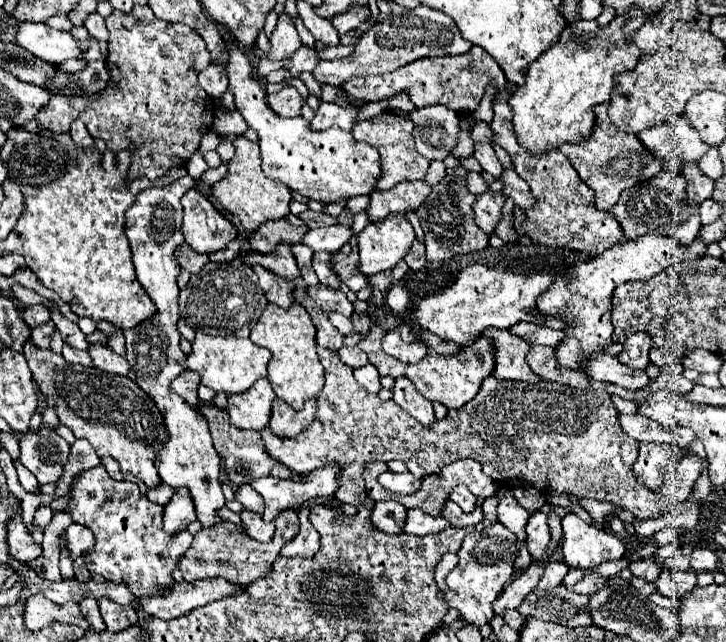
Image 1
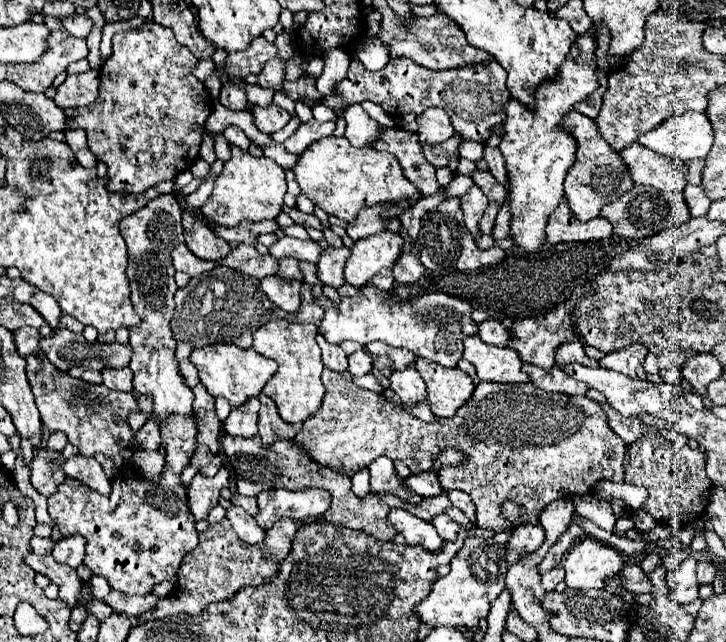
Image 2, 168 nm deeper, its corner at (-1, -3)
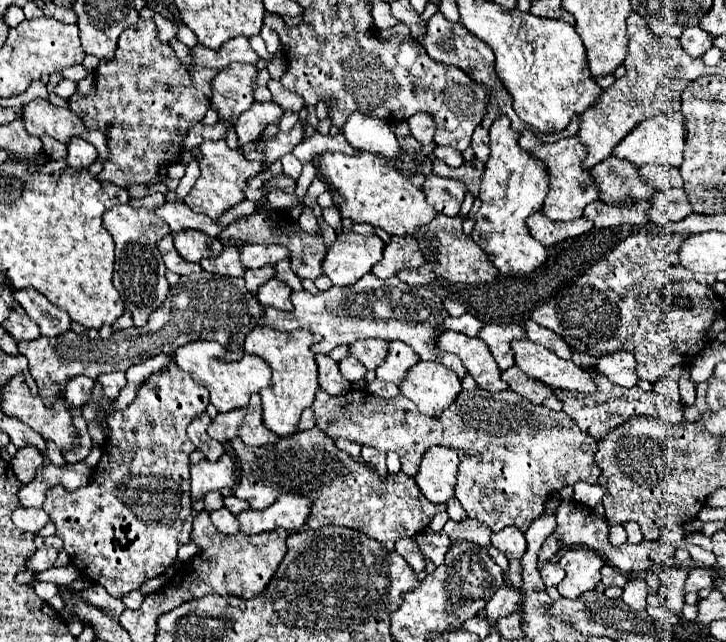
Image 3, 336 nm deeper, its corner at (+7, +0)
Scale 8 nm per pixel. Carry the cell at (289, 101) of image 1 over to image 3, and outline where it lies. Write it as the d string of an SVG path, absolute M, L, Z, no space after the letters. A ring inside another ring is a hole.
M253 103L251 109L241 113L235 119L235 131L239 135L239 145L247 145L261 137L267 125L277 123L283 115L283 109L277 103Z

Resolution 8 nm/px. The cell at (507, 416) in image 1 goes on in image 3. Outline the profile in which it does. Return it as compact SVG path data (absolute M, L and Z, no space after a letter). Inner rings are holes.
M319 387L315 403L315 427L323 431L333 441L347 439L359 445L375 447L383 453L395 451L401 457L401 471L409 477L415 477L423 453L431 445L445 445L463 449L467 457L459 463L455 497L461 501L463 509L469 517L485 523L491 531L501 531L507 525L515 525L525 531L535 517L539 517L545 509L545 501L553 491L559 491L565 485L573 485L577 481L585 481L595 485L601 477L601 467L595 461L597 439L583 433L577 423L565 411L553 411L545 405L533 405L531 401L519 397L515 391L461 391L457 401L451 403L439 417L425 417L407 397L383 399L367 391L347 391L343 395L329 395Z

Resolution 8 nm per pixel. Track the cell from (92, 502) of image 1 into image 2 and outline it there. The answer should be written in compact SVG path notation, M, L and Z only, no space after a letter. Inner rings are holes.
M175 414L175 416L167 416L165 422L157 422L157 424L159 424L159 430L161 430L161 446L163 446L163 450L165 450L165 468L163 468L163 472L161 472L159 476L155 476L155 478L145 478L145 476L141 476L141 474L133 474L133 472L137 472L135 466L133 466L133 464L127 464L127 468L119 468L117 476L113 478L113 488L111 488L111 494L109 494L109 496L101 496L99 492L93 492L93 490L89 490L89 488L83 486L83 484L73 484L73 478L67 478L67 480L59 486L59 490L49 498L49 512L51 512L51 516L55 518L57 528L61 530L61 534L63 534L65 538L79 534L79 536L83 536L83 538L87 540L83 564L85 564L95 576L107 578L109 586L111 586L113 590L117 590L117 592L123 592L123 594L137 594L137 596L149 594L151 588L153 588L153 584L159 584L159 582L163 582L163 580L167 580L167 578L173 578L173 576L177 574L177 570L179 570L179 564L181 564L183 556L185 556L187 552L191 552L191 550L199 544L199 536L197 536L197 530L195 530L195 520L191 520L191 512L187 512L187 486L179 480L183 468L189 464L191 452L195 452L195 448L197 448L197 442L195 442L197 416L193 416L193 414L191 414L191 416L179 416L179 414Z

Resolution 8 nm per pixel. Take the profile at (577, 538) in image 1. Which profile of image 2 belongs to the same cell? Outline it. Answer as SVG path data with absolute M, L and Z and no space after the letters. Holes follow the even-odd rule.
M585 538L571 548L563 560L563 568L567 572L567 588L601 590L605 588L605 582L623 568L623 560L615 548L593 538Z

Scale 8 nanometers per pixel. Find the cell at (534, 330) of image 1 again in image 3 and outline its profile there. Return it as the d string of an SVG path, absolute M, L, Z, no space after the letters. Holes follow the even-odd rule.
M465 313L461 317L447 317L447 321L443 323L445 331L459 331L469 337L475 337L481 327L483 327L483 323L477 317L473 317L471 313Z

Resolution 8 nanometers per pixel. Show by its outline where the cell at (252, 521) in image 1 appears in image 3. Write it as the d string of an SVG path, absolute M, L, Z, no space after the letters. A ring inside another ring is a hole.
M227 507L213 511L213 513L211 513L211 521L213 521L213 525L215 525L221 533L225 533L225 535L235 535L235 533L239 533L239 521L237 521L237 517L235 517L231 511L227 511Z

